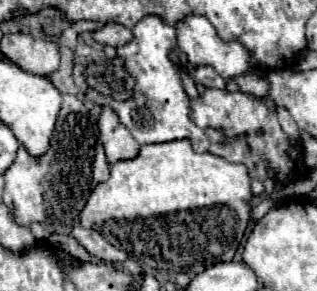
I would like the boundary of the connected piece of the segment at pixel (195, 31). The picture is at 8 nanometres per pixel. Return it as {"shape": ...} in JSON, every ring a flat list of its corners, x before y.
{"shape":[[188,16,182,22,176,24,176,32,178,32,178,48,188,56,188,64,192,64,194,68,198,66,212,66,222,78,230,80,230,78,238,78,244,74,260,74,262,70,252,62,250,52,244,44,240,44,238,40,222,40,216,32,216,28,208,22,208,18,204,16]]}

